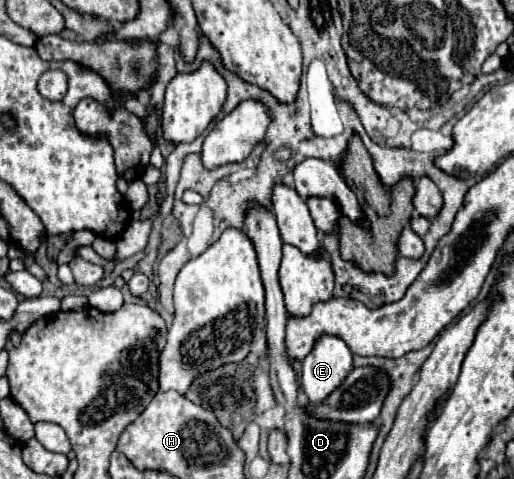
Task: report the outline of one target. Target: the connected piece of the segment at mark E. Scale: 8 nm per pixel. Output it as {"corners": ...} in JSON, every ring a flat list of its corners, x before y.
{"corners":[[325,335,301,361,301,385,311,405,321,405,353,369,353,355,343,339]]}

